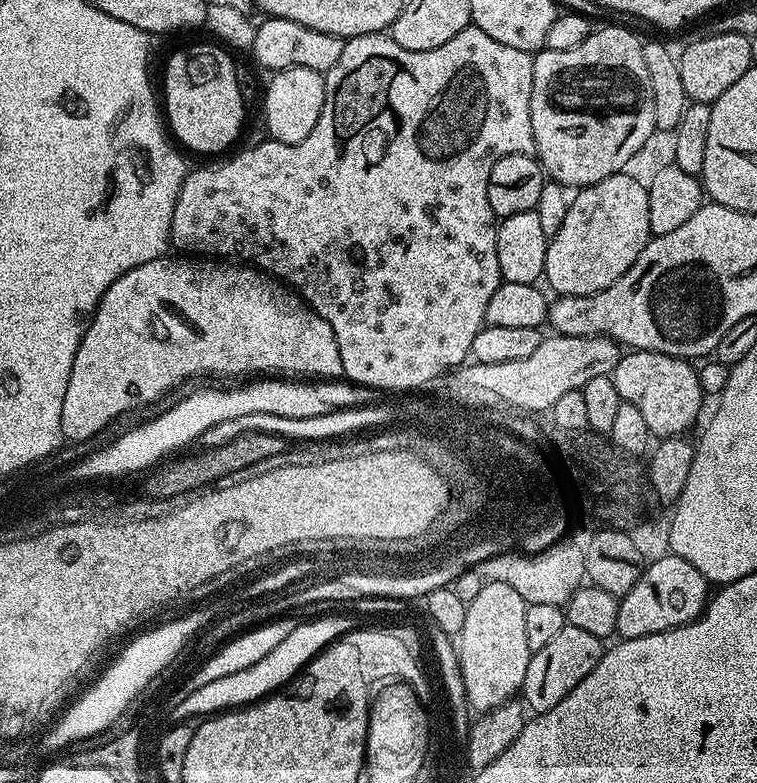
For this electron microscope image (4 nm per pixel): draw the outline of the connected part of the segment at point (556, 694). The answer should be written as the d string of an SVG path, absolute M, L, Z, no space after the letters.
M566 626L542 650L532 653L530 666L526 666L526 678L522 689L522 700L533 713L549 712L594 666L598 666L601 656L606 651L605 645L594 634L586 634L586 630Z

